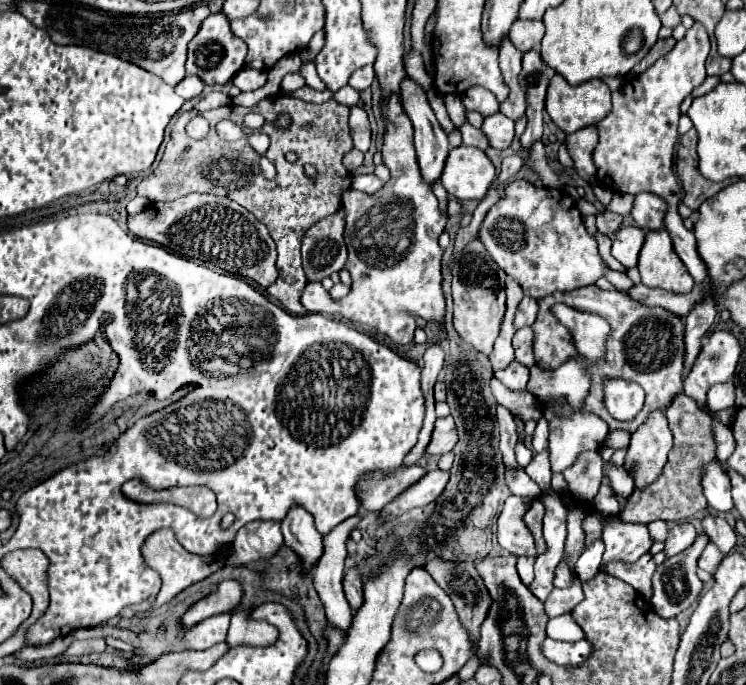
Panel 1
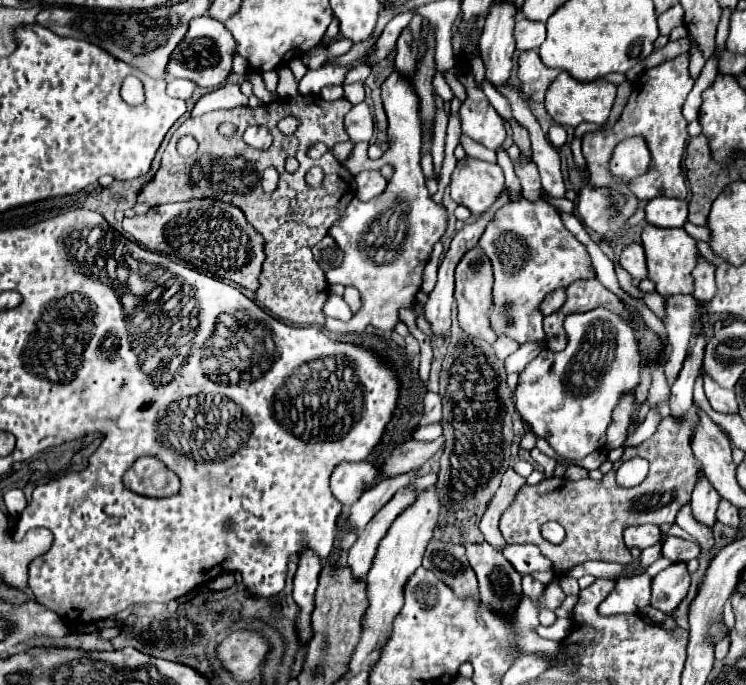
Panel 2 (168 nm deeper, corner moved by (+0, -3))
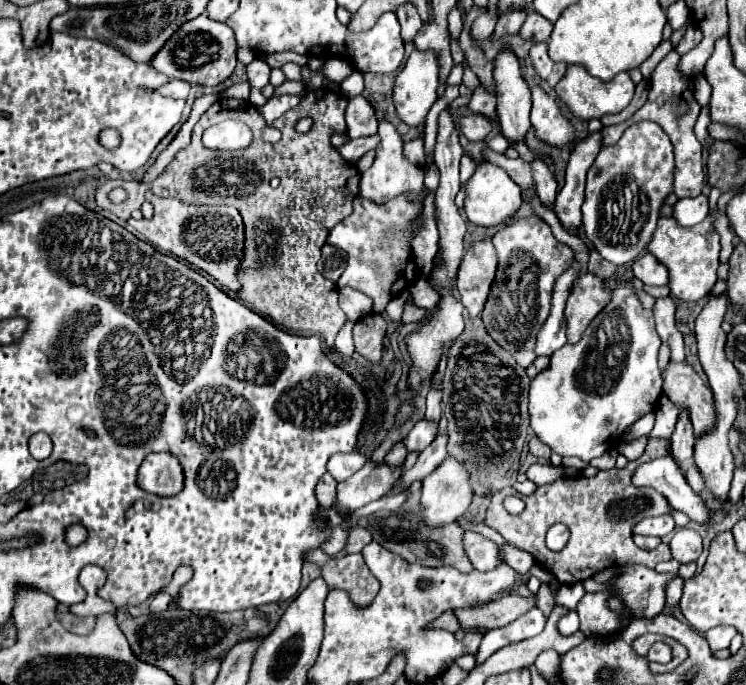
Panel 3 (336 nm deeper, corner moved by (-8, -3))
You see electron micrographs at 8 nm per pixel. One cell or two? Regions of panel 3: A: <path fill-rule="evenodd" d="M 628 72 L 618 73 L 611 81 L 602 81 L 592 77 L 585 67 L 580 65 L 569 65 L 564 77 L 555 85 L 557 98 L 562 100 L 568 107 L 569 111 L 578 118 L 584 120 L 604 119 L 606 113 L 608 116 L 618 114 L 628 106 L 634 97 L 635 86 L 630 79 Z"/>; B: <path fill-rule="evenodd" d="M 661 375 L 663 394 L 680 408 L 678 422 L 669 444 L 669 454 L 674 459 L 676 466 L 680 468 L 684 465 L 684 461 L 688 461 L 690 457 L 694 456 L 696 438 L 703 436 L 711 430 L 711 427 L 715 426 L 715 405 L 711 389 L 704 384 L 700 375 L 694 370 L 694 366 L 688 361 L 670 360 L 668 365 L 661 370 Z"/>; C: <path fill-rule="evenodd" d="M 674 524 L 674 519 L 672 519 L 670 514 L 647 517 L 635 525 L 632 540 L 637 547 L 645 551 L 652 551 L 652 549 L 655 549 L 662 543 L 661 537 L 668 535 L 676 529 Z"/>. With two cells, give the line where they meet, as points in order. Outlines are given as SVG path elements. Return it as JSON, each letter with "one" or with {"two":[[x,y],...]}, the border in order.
{"A":"one","B":{"two":[[680,408],[682,407],[686,411],[695,438]]},"C":{"two":[[633,534],[650,534],[660,538]]}}

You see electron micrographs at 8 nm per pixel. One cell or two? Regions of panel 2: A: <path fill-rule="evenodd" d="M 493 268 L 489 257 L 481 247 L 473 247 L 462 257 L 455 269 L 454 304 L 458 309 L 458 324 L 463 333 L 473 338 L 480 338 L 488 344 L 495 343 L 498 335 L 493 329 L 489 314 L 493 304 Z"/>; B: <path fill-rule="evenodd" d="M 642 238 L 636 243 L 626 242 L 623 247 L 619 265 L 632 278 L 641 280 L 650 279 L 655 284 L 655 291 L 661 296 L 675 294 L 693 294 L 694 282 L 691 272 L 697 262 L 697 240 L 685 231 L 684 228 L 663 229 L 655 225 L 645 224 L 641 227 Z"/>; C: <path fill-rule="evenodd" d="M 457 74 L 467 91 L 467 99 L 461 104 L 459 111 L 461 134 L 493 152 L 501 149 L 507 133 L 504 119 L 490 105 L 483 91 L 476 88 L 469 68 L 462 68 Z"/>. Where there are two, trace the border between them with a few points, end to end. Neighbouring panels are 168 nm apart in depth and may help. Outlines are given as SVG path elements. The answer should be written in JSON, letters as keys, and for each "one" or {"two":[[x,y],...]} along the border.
{"A":"one","B":{"two":[[639,240],[644,251],[647,277]]},"C":"one"}

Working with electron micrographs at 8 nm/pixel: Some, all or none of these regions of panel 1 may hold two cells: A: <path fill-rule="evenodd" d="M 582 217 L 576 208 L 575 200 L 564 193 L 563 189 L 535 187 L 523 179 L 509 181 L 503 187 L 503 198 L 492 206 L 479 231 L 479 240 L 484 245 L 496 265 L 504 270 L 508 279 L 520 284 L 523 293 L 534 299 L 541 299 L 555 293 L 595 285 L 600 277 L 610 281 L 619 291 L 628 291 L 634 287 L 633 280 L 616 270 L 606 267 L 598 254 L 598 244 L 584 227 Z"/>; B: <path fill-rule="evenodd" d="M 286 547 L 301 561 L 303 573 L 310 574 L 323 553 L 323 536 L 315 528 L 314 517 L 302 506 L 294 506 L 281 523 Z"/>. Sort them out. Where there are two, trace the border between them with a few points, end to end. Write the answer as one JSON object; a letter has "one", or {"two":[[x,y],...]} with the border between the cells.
{"A":"one","B":"one"}

